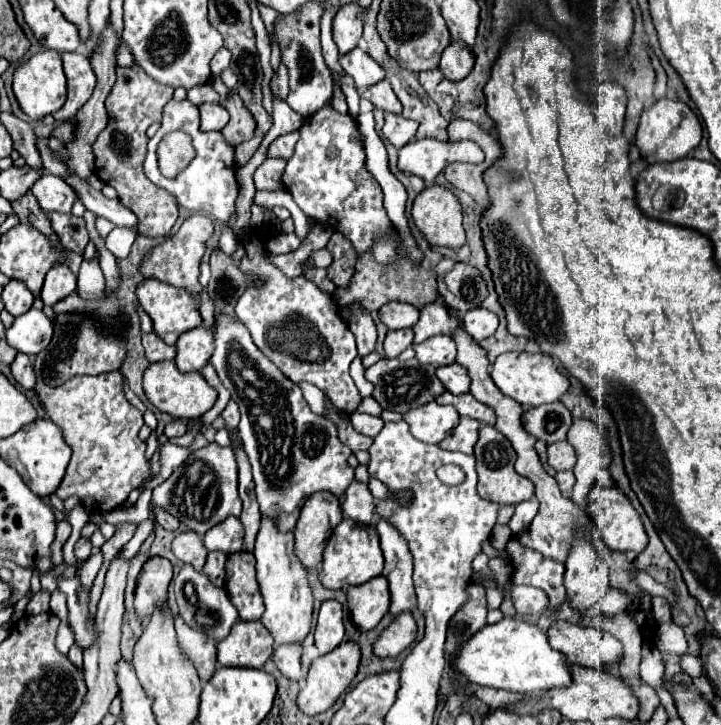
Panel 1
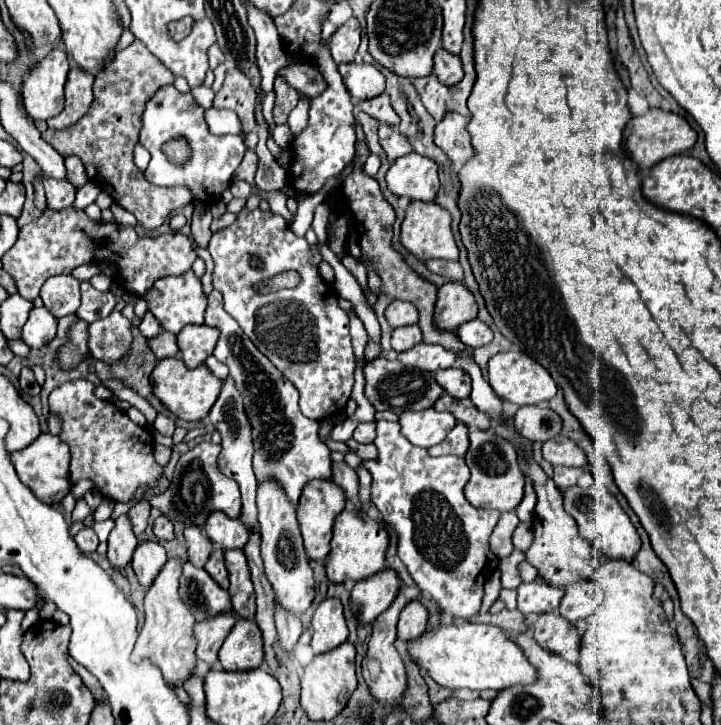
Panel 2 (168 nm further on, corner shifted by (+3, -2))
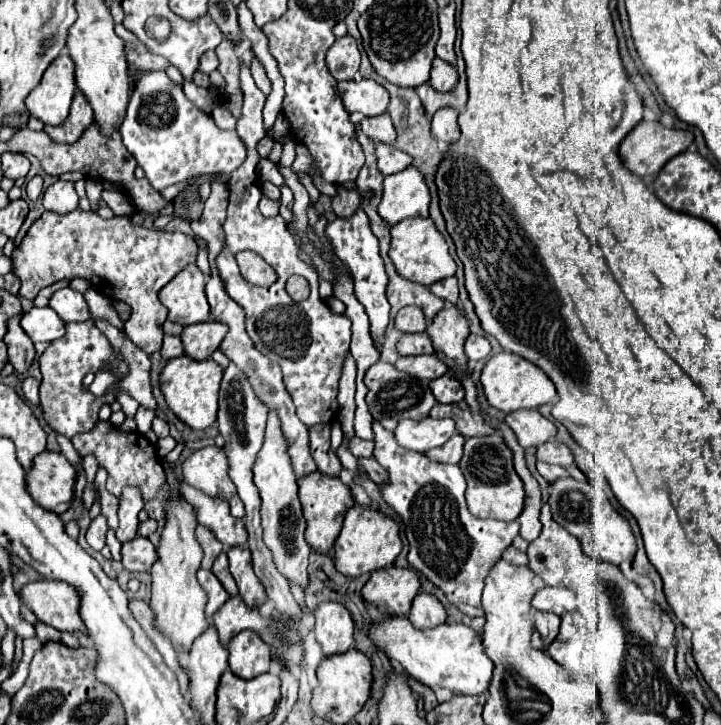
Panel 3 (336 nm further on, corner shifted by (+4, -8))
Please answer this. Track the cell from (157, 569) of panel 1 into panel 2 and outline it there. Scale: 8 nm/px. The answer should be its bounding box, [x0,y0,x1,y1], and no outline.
[132,540,166,588]

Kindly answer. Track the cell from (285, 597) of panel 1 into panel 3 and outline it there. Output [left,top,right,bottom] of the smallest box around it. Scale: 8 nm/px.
[253,412,309,590]

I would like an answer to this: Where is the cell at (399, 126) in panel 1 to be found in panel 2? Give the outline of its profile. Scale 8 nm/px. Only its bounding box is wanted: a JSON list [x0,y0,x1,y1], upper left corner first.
[378,124,412,162]

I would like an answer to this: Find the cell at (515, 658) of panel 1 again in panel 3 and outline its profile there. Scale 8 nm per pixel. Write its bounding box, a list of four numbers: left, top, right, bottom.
[369,616,493,703]

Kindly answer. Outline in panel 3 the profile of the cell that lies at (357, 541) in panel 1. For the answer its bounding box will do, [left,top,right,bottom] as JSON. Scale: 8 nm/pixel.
[335,506,401,578]

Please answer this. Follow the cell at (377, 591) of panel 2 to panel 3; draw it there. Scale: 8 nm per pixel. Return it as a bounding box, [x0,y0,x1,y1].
[361,568,419,616]

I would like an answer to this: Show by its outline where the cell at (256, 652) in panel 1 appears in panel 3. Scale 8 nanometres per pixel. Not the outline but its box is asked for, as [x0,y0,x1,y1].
[229,630,271,680]

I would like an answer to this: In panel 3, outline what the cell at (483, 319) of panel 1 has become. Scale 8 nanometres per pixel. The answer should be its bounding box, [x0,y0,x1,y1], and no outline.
[465,334,491,362]

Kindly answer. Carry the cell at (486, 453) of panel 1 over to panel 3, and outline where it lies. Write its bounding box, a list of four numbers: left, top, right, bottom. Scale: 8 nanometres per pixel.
[459,432,525,520]

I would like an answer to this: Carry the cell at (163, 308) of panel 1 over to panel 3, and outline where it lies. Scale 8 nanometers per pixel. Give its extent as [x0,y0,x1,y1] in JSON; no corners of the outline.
[159,264,209,326]

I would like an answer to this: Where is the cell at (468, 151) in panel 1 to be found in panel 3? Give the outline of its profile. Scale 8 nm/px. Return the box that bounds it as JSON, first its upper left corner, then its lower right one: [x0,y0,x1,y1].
[377,166,431,224]

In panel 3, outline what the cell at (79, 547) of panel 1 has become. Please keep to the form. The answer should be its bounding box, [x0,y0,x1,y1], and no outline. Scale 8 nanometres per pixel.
[85,516,107,550]

